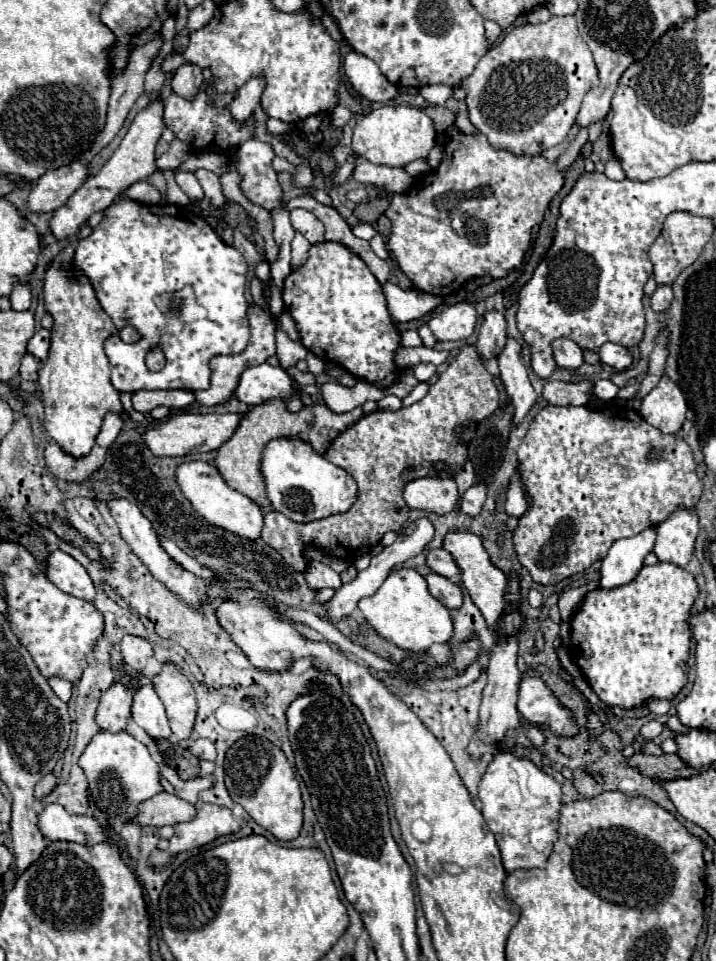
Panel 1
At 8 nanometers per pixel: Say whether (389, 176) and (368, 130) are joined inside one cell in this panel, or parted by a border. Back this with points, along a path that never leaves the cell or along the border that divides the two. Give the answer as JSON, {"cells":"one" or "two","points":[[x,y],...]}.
{"cells":"two","points":[[351,179],[356,157],[359,156],[365,157],[376,165],[404,168]]}

